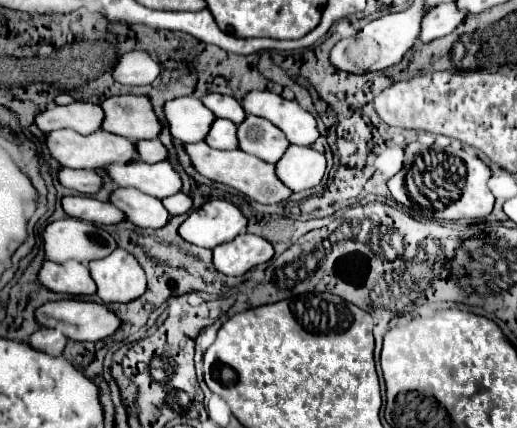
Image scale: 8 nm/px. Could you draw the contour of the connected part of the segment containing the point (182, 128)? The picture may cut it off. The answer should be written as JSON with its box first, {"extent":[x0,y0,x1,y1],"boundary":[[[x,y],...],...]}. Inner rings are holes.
{"extent":[163,97,215,143],"boundary":[[[193,97],[171,99],[163,105],[165,121],[173,139],[181,143],[197,143],[203,141],[215,117],[211,111]]]}

